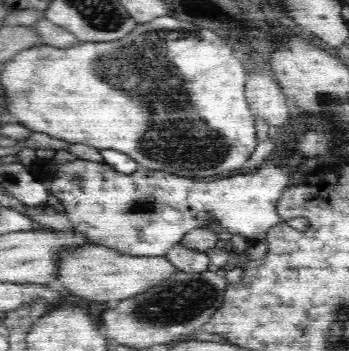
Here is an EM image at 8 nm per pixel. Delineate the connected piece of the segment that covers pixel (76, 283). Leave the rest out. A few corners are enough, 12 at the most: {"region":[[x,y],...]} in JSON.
{"region":[[91,243],[60,252],[56,279],[111,305],[170,278],[165,256]]}

